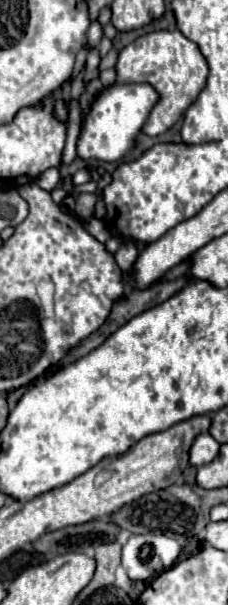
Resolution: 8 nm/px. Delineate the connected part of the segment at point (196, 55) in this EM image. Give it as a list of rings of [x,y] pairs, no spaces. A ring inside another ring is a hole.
[[[179,29],[153,31],[135,39],[131,45],[127,45],[121,51],[115,69],[117,69],[117,83],[145,81],[151,83],[161,97],[143,127],[143,133],[147,135],[161,135],[169,127],[173,127],[177,119],[189,109],[189,105],[195,103],[197,95],[203,91],[207,83],[207,73],[209,73],[207,61],[201,55],[197,43],[187,39]]]

